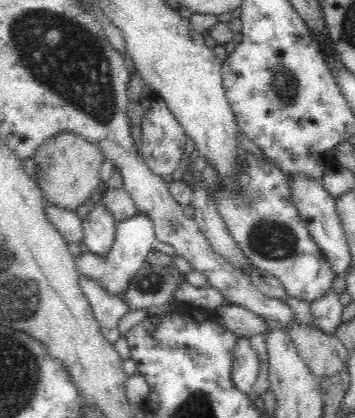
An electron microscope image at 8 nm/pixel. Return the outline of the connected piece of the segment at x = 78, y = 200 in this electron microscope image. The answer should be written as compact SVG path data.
M59 132L39 144L32 156L36 164L36 182L43 192L44 200L61 208L75 211L85 203L99 184L103 160L101 149L76 132Z

